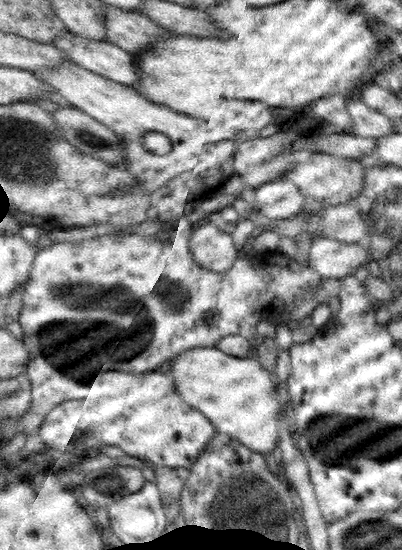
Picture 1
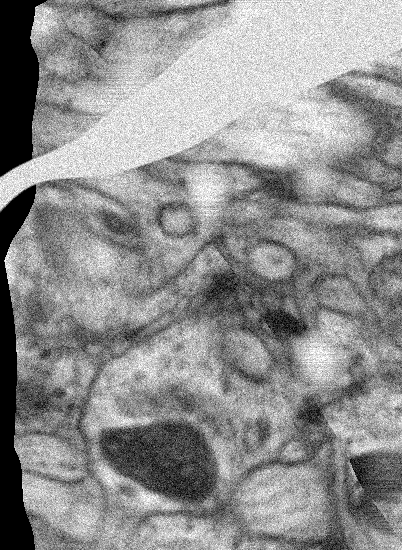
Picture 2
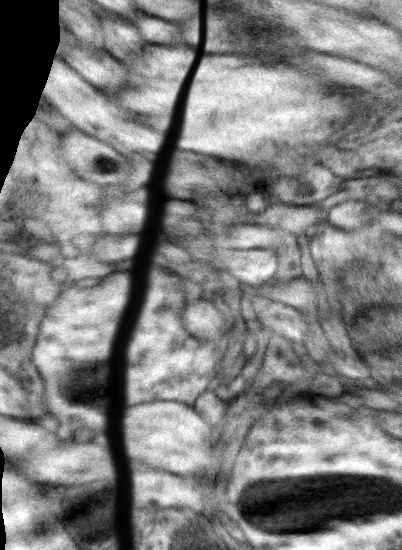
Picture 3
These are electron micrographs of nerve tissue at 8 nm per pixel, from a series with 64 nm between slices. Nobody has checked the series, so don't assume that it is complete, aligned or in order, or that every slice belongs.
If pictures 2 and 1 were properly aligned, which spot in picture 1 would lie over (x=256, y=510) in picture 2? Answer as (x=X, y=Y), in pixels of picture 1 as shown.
(x=190, y=383)

